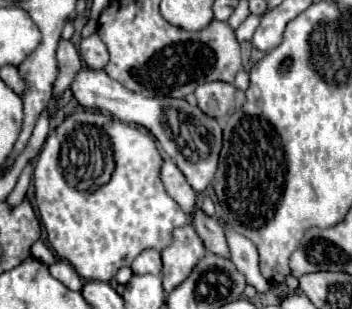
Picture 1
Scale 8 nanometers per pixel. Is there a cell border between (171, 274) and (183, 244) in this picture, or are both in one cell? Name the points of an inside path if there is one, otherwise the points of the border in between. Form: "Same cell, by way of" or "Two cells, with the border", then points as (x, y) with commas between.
Same cell, by way of (180, 259)

